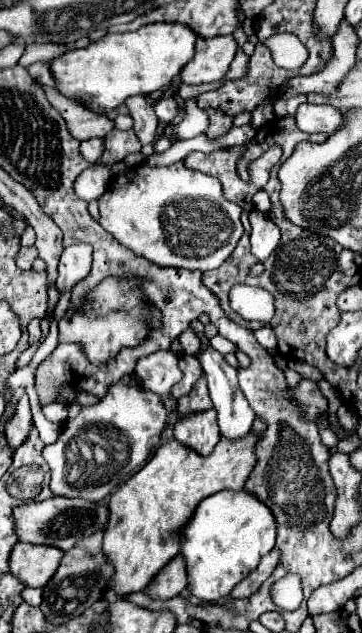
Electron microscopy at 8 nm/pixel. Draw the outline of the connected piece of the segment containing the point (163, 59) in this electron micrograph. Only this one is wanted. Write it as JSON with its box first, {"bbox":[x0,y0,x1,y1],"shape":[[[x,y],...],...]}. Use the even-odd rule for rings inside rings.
{"bbox":[51,24,197,112],"shape":[[[147,24],[135,32],[107,34],[87,48],[69,50],[51,62],[59,92],[93,112],[109,112],[129,96],[145,96],[171,84],[195,56],[197,34],[181,24]]]}

